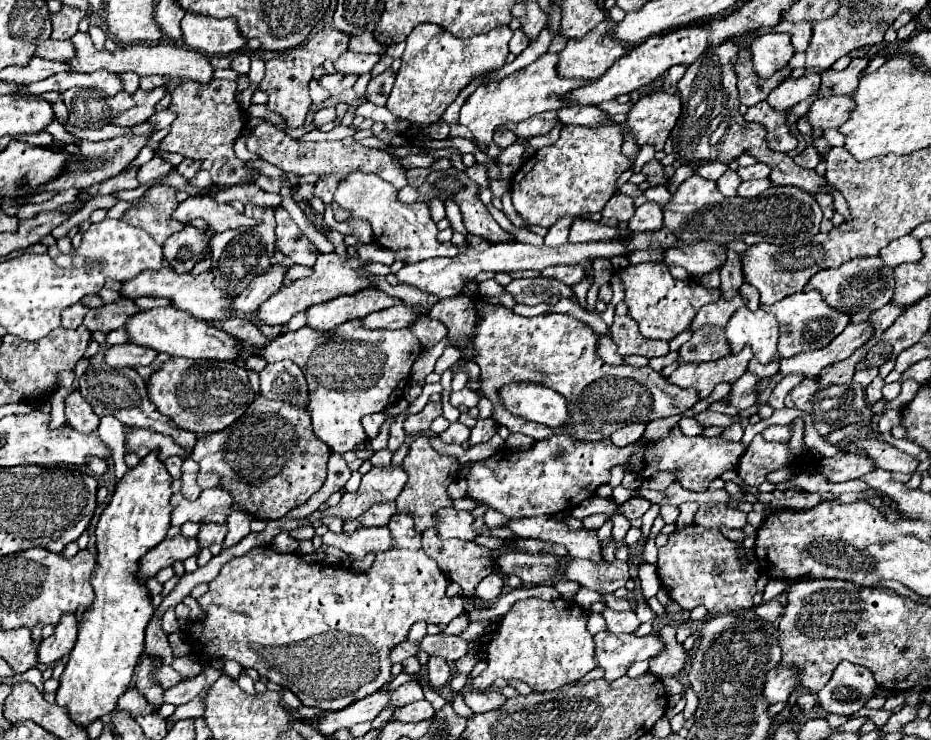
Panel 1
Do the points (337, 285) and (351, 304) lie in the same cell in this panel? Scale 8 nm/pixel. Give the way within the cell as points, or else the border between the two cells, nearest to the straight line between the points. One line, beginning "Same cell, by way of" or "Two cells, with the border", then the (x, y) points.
Two cells, with the border (305, 312), (312, 305), (325, 303), (330, 301), (330, 299), (340, 297), (340, 295), (357, 293), (366, 287), (374, 285)

